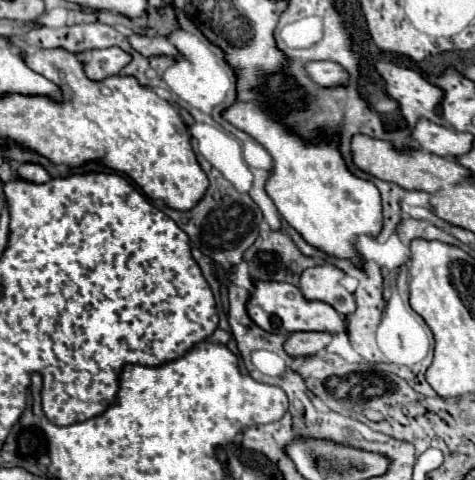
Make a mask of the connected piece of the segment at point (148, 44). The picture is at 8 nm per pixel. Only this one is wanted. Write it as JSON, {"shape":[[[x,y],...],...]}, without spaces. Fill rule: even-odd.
{"shape":[[[130,34],[128,36],[128,42],[144,58],[152,58],[152,56],[168,56],[168,58],[174,58],[174,54],[178,54],[178,50],[174,50],[174,46],[168,42],[168,38],[162,38],[162,36],[152,38],[152,36]]]}

